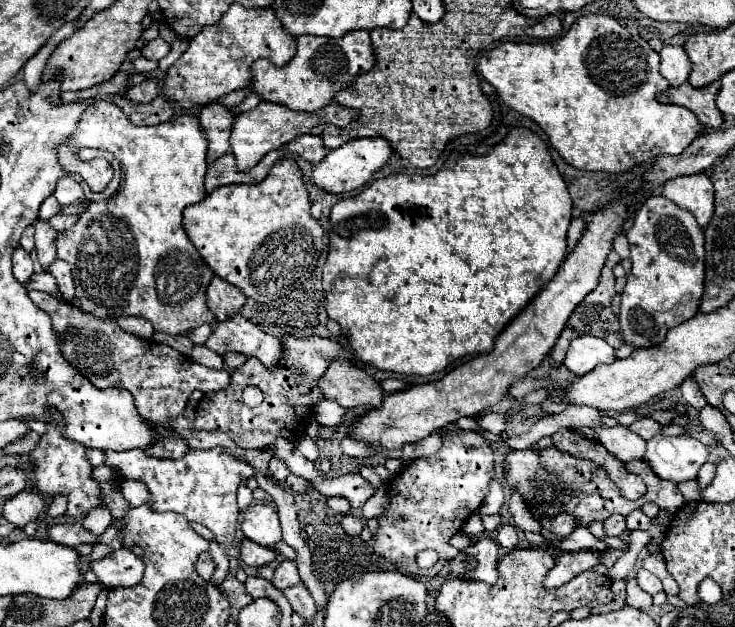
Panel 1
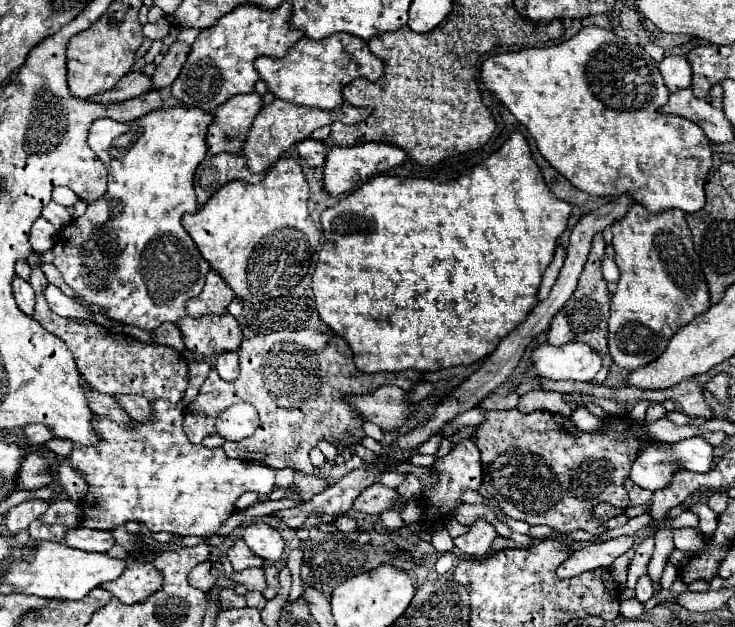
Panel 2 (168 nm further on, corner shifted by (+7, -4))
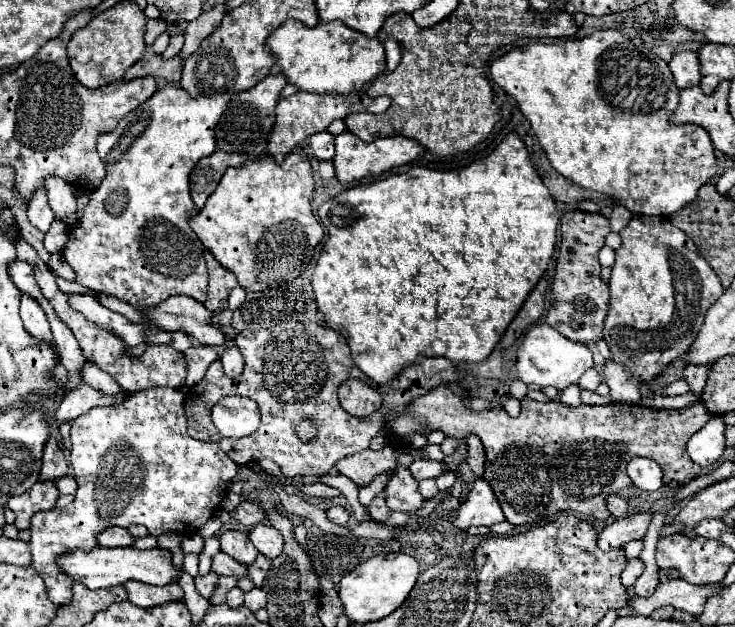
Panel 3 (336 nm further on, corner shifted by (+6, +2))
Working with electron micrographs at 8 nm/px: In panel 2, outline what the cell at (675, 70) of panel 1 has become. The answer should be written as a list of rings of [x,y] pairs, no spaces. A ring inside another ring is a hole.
[[[667,55],[663,61],[657,63],[657,67],[671,93],[675,93],[679,89],[687,89],[691,85],[691,65],[685,57]]]

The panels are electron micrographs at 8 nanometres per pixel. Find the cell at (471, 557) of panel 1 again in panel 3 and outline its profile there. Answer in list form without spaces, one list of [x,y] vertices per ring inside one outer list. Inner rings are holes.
[[[476,479],[468,501],[458,509],[454,525],[458,529],[468,529],[472,525],[490,527],[500,521],[504,521],[504,513],[500,509],[496,495],[492,493],[490,485],[484,479]]]

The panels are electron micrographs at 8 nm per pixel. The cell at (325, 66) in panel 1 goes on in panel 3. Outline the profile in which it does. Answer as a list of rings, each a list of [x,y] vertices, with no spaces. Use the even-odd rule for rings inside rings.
[[[288,19],[278,29],[274,29],[274,33],[268,37],[266,43],[272,49],[272,53],[276,55],[278,65],[282,67],[284,75],[288,77],[288,83],[300,87],[302,91],[348,95],[354,91],[362,91],[362,87],[366,83],[376,79],[380,73],[386,73],[386,53],[384,53],[382,41],[378,37],[370,39],[354,29],[348,29],[346,25],[342,25],[342,21],[328,21],[328,23],[318,23],[316,27],[306,27],[300,21]]]

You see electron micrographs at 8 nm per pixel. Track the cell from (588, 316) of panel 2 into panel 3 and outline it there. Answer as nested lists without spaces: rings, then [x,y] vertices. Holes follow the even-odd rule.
[[[568,211],[560,219],[560,251],[552,277],[550,309],[546,313],[546,323],[558,329],[564,337],[578,343],[594,343],[602,339],[610,291],[600,277],[598,251],[602,249],[608,233],[610,223],[604,215]]]

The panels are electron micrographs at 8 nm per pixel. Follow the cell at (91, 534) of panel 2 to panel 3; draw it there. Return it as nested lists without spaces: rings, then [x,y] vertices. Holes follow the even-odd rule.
[[[110,527],[98,535],[98,543],[102,547],[130,547],[134,543],[134,537],[128,533],[128,529]]]

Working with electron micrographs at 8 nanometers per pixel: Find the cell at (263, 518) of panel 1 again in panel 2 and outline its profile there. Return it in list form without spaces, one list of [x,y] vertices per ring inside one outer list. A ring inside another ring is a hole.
[[[255,521],[245,527],[243,541],[251,547],[251,551],[265,561],[279,561],[283,555],[283,537],[277,529],[263,521]]]

